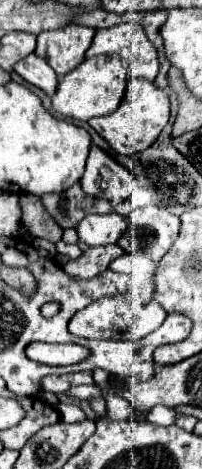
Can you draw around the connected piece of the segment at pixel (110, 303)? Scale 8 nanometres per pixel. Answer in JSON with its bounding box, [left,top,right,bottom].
[68,291,166,339]

